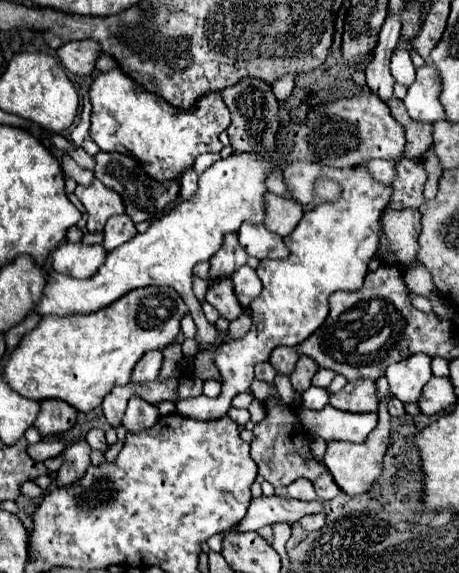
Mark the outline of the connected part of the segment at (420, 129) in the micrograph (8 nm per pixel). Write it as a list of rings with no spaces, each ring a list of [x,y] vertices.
[[[392,97],[392,103],[388,103],[392,117],[404,127],[406,131],[406,153],[408,159],[420,159],[422,153],[432,145],[432,125],[428,123],[416,123],[406,111],[404,103],[396,97]]]

